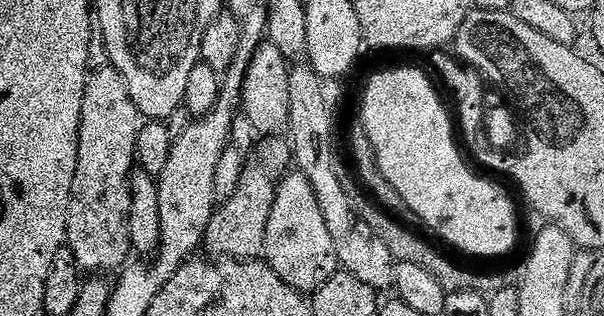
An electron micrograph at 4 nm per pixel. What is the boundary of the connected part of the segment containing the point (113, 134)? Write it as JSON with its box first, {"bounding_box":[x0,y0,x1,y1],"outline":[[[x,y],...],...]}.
{"bounding_box":[66,65,141,272],"outline":[[[111,65],[91,72],[84,84],[82,97],[78,165],[70,193],[66,240],[81,272],[115,272],[129,262],[126,204],[131,195],[130,180],[136,163],[136,138],[141,126],[140,110],[134,105],[126,89],[126,81],[119,73]]]}

